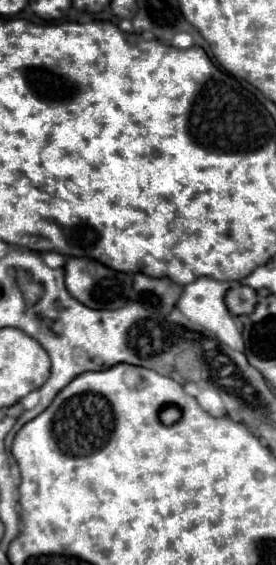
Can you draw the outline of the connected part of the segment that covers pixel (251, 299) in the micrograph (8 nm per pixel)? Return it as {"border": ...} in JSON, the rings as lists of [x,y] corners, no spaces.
{"border":[[[234,286],[226,292],[226,306],[230,310],[230,314],[240,316],[240,314],[252,314],[254,306],[258,302],[256,290],[250,286]]]}

